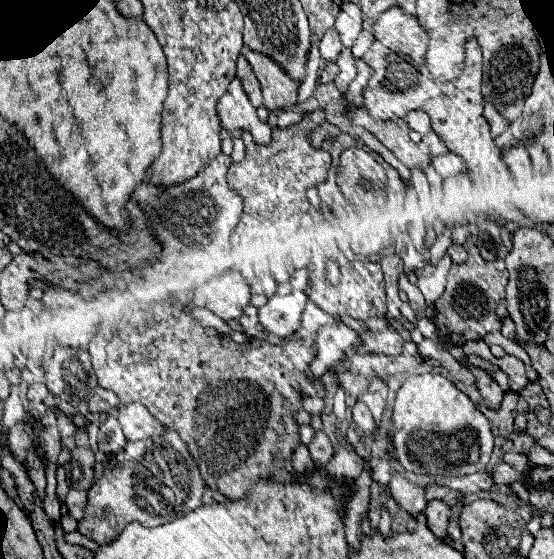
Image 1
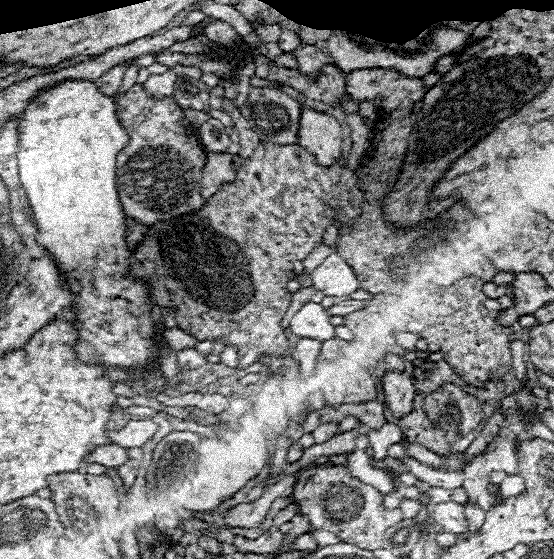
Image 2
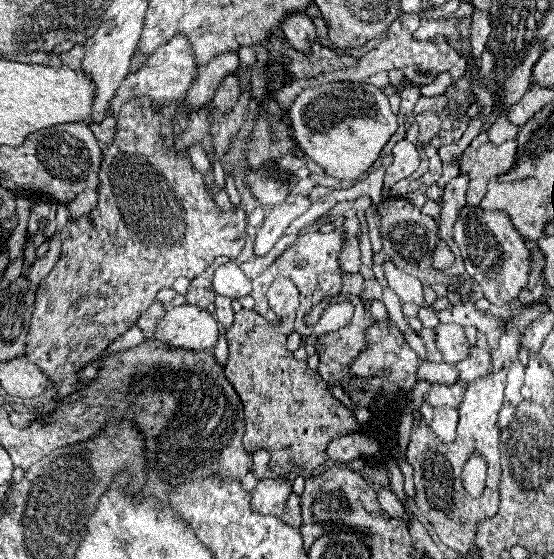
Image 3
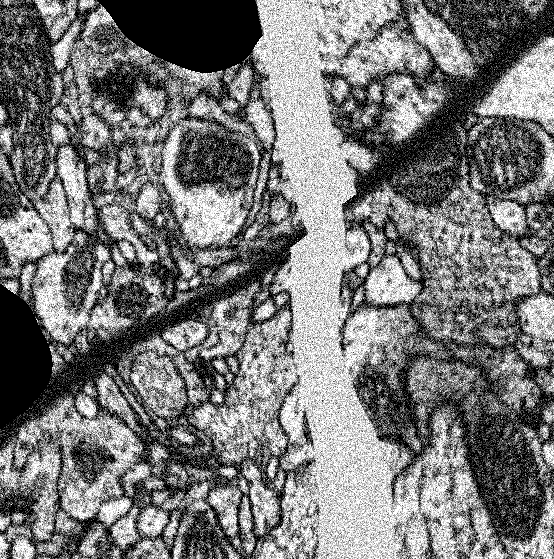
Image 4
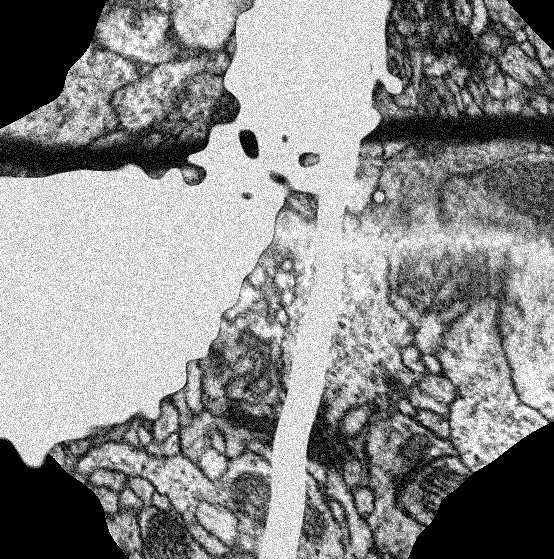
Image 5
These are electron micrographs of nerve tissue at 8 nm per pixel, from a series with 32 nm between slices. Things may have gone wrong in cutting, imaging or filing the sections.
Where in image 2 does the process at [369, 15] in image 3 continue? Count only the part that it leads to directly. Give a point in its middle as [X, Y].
[84, 503]

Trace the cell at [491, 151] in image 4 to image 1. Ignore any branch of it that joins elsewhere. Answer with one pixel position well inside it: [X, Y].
[155, 481]

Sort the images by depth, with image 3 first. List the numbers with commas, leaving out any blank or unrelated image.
3, 5, 2, 1, 4

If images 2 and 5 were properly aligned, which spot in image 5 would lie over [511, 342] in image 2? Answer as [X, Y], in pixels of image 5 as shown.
[372, 398]

